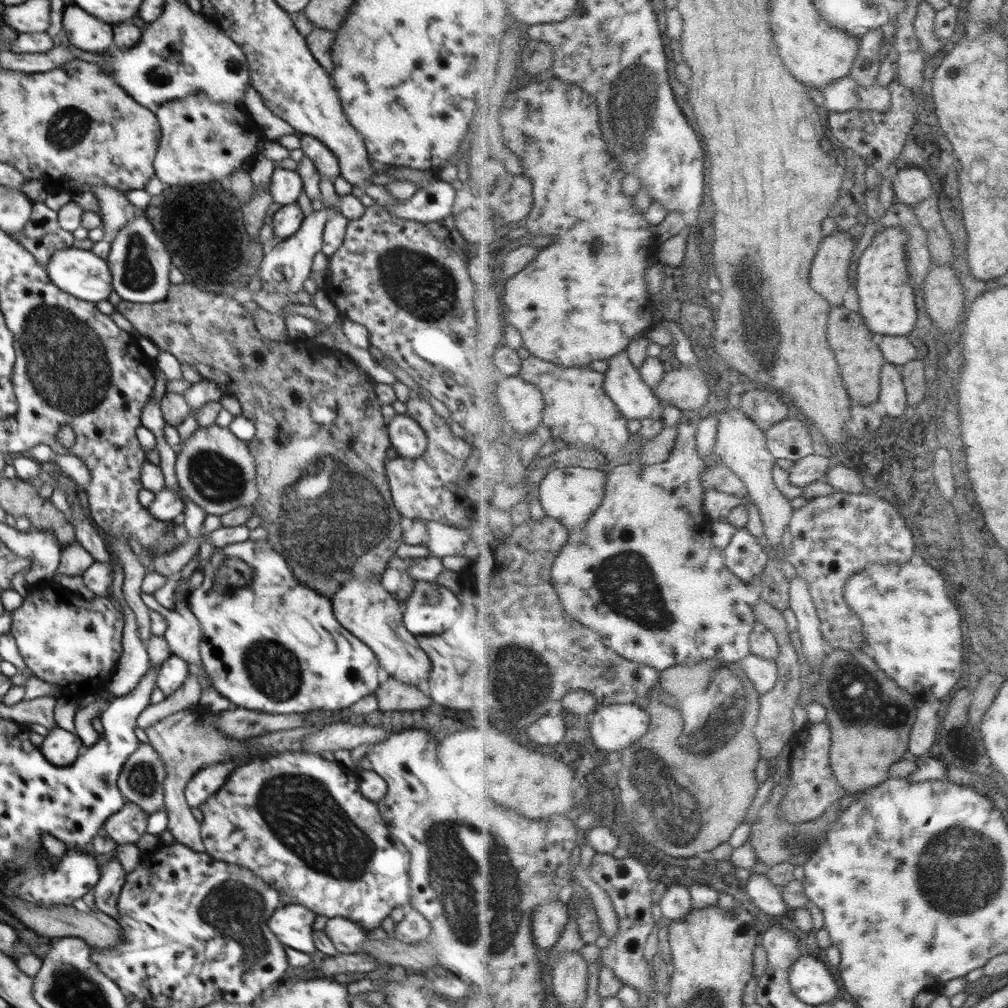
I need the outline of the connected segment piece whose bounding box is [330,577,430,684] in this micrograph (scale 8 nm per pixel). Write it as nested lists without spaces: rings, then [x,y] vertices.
[[[380,577],[373,580],[360,581],[351,578],[330,598],[336,620],[366,646],[372,649],[379,665],[386,669],[389,676],[404,684],[418,684],[428,680],[430,674],[430,659],[416,638],[403,623],[403,614],[399,601],[392,593],[386,591]]]

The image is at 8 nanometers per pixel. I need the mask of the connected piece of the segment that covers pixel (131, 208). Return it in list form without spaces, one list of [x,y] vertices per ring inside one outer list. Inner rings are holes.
[[[91,187],[100,206],[102,228],[106,232],[118,232],[135,217],[138,210],[124,192],[114,187]]]

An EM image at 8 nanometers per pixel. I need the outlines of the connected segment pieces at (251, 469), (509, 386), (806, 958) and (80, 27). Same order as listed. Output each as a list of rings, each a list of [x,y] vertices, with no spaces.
[[[214,423],[199,427],[181,446],[176,458],[175,476],[182,494],[198,504],[206,515],[222,516],[239,506],[253,506],[259,499],[256,466],[247,443],[232,434],[229,427]]]
[[[522,376],[503,377],[497,383],[496,396],[504,414],[506,414],[507,419],[516,427],[521,438],[536,432],[538,426],[543,424],[545,397],[537,384],[528,382]]]
[[[805,953],[800,957],[800,961],[792,968],[791,983],[793,991],[815,1007],[827,1002],[834,1004],[839,999],[840,984],[834,972],[816,956]]]
[[[68,4],[63,12],[64,30],[68,40],[76,48],[86,52],[105,52],[114,46],[113,25],[100,22],[98,17],[84,12],[74,4]]]

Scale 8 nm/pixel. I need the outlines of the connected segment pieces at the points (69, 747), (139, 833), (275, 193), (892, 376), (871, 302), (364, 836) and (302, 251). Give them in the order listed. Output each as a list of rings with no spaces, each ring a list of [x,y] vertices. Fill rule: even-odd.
[[[57,726],[49,731],[39,748],[52,764],[65,767],[78,758],[84,746],[81,738],[74,732]]]
[[[126,802],[123,808],[104,823],[104,829],[116,844],[136,844],[147,834],[148,818],[140,806]]]
[[[276,165],[269,188],[273,202],[281,205],[296,203],[302,190],[303,182],[297,170],[284,169]]]
[[[887,362],[882,374],[880,402],[888,408],[890,416],[904,416],[908,410],[908,390],[906,390],[903,368]]]
[[[902,227],[881,228],[874,237],[872,246],[862,258],[860,266],[860,296],[862,296],[862,310],[864,318],[868,320],[874,332],[884,336],[910,336],[916,332],[918,324],[918,306],[916,306],[916,292],[910,280],[908,266],[908,252],[911,234]]]
[[[287,751],[288,754],[256,760],[252,758],[246,764],[235,768],[227,781],[205,803],[198,808],[203,814],[201,823],[201,838],[205,851],[212,859],[221,860],[224,863],[238,865],[256,874],[263,882],[272,888],[276,888],[282,900],[282,905],[301,904],[310,908],[317,915],[326,918],[342,917],[354,921],[366,932],[381,926],[382,922],[390,916],[394,908],[411,908],[411,888],[409,867],[411,856],[406,846],[390,834],[386,823],[378,810],[378,805],[367,800],[359,791],[359,778],[356,770],[349,770],[342,763],[335,763],[312,753],[296,753]]]
[[[314,210],[305,216],[300,228],[288,239],[276,243],[259,265],[261,288],[273,294],[295,294],[305,288],[304,283],[311,273],[312,259],[321,251],[323,230],[328,220],[327,210]]]

